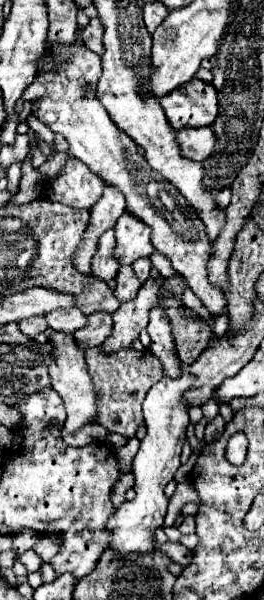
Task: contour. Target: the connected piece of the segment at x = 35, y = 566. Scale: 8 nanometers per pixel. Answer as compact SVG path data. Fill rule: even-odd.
M27 550L27 552L23 552L23 554L17 554L17 560L27 566L27 572L39 570L39 568L41 568L41 562L43 562L33 550Z

